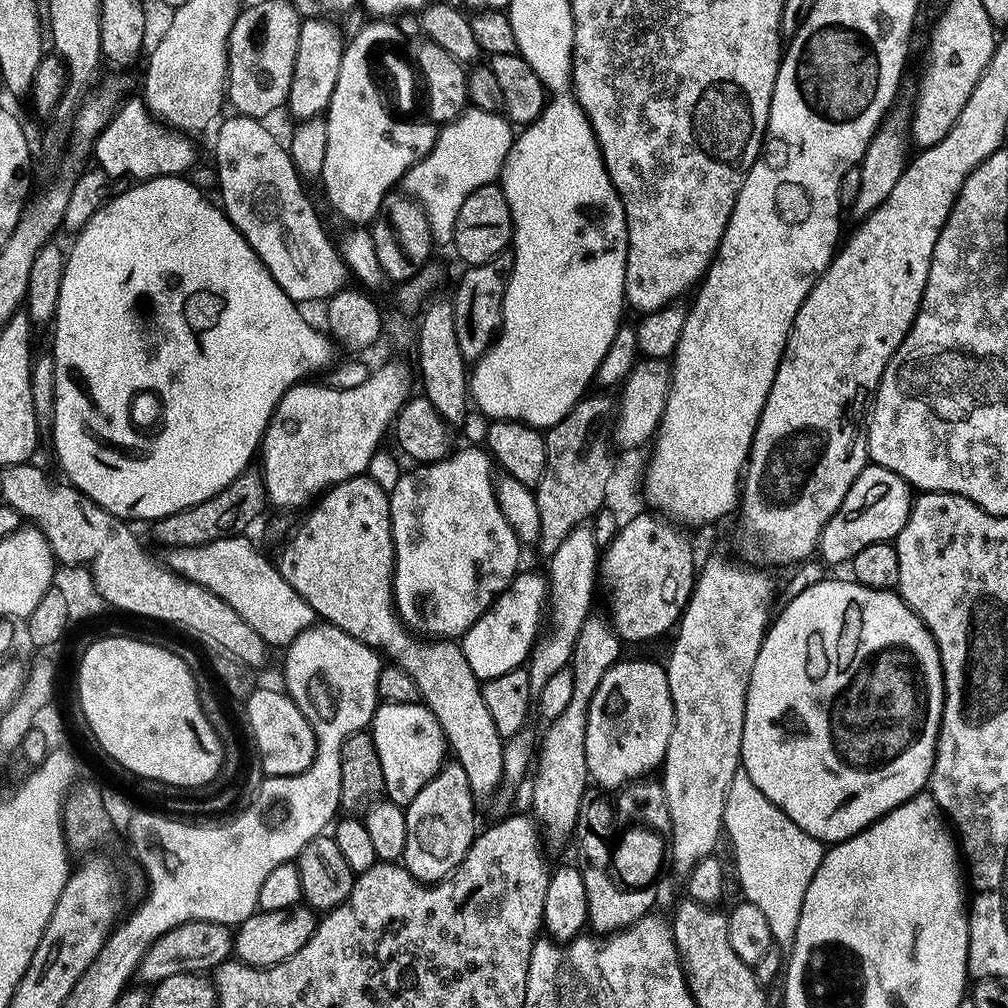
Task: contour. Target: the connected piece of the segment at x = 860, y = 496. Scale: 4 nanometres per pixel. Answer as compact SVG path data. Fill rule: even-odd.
M874 463L866 467L854 478L850 490L846 490L846 498L842 498L842 506L826 522L820 535L818 556L828 564L847 565L858 550L866 546L874 546L874 542L892 542L906 526L906 518L910 518L913 489L894 470L886 470Z

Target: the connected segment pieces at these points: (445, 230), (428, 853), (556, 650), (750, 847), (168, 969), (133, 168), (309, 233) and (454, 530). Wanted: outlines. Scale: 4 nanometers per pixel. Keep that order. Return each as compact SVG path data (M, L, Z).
M469 106L456 120L447 121L439 129L430 154L423 156L405 174L403 191L422 206L437 245L449 245L453 241L458 212L466 198L479 187L499 181L513 139L513 125L500 112L487 112Z
M445 762L414 794L414 798L404 808L406 818L406 850L402 863L408 873L425 884L435 884L451 876L466 858L473 840L478 835L476 828L476 807L478 801L470 790L466 770L455 762Z
M581 526L573 530L564 539L562 546L558 546L558 550L552 552L547 564L547 603L550 605L550 623L547 625L546 634L537 639L526 661L530 674L530 690L534 694L540 692L542 686L550 682L552 675L558 674L558 670L569 667L578 630L582 630L586 618L593 611L592 591L597 591L598 588L598 549L591 527Z
M742 770L734 774L734 782L730 782L730 790L726 794L724 807L724 827L726 840L732 843L732 852L736 855L736 876L740 879L740 888L744 891L743 899L747 903L758 906L766 922L770 925L770 934L777 945L784 950L791 949L794 938L798 934L798 918L802 918L802 902L806 898L806 890L810 890L811 879L824 858L825 845L815 840L806 830L794 826L790 818L754 782L750 782L750 774Z
M186 922L174 926L162 935L148 948L136 967L135 979L144 986L155 986L161 980L170 978L170 974L179 972L211 973L217 966L223 964L234 952L234 932L227 924L218 922Z
M139 99L129 104L121 103L115 116L109 121L93 146L95 163L108 176L119 180L122 176L130 176L133 181L143 182L162 176L179 176L187 173L187 168L196 160L196 152L192 149L187 135L168 129L163 123L156 121Z
M239 114L229 115L229 120L221 119L218 127L215 129L216 132L216 176L220 179L220 200L219 203L222 205L224 212L228 216L228 221L244 235L246 242L254 250L254 254L258 254L260 261L266 266L266 270L274 278L274 282L278 282L278 286L282 286L284 293L290 297L291 300L297 302L303 302L303 300L320 300L320 302L327 302L329 298L336 292L341 292L343 288L349 283L350 273L349 268L345 264L343 258L340 256L339 247L332 242L331 238L324 233L324 224L320 221L320 216L316 213L316 208L312 205L310 197L304 193L305 181L299 172L296 171L296 166L292 161L289 149L267 128L263 119L255 116L241 116Z
M483 447L464 448L461 452L453 451L442 460L432 463L417 463L412 469L405 471L398 478L388 497L390 502L390 522L392 523L392 537L394 538L394 550L396 551L396 579L394 581L394 599L396 602L396 614L400 617L405 628L413 634L419 634L424 638L460 638L468 631L468 628L491 608L492 603L512 584L512 579L521 571L520 551L522 545L519 538L510 530L510 522L506 522L506 514L496 501L496 486L492 468L494 461Z

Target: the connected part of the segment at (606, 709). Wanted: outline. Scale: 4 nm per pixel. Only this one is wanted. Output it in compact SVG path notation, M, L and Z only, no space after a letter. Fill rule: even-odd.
M621 659L598 682L588 711L586 762L588 774L604 788L623 789L639 776L664 763L666 746L674 730L674 706L670 698L668 673L663 663Z

